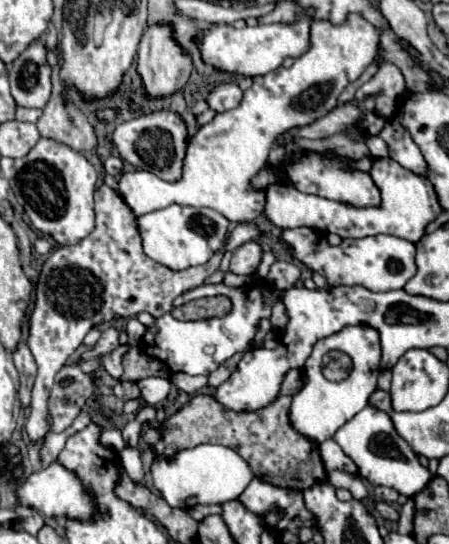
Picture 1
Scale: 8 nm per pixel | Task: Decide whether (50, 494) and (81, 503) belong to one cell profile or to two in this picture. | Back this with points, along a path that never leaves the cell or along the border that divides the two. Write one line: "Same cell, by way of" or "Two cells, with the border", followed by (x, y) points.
Same cell, by way of (64, 500)

